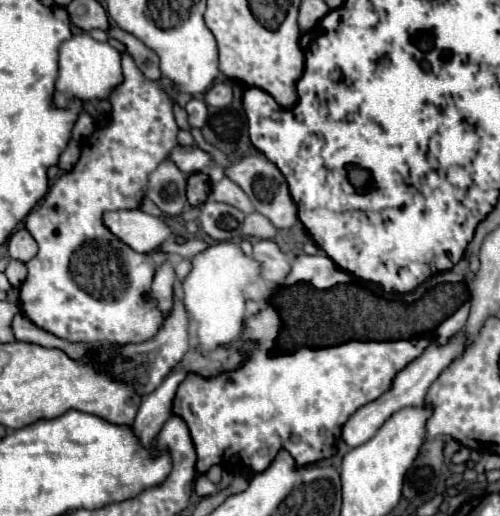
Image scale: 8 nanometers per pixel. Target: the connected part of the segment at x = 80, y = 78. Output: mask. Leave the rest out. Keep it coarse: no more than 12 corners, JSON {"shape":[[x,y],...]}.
{"shape":[[88,33],[62,43],[52,105],[84,105],[74,139],[94,131],[86,103],[110,99],[122,57]]}

